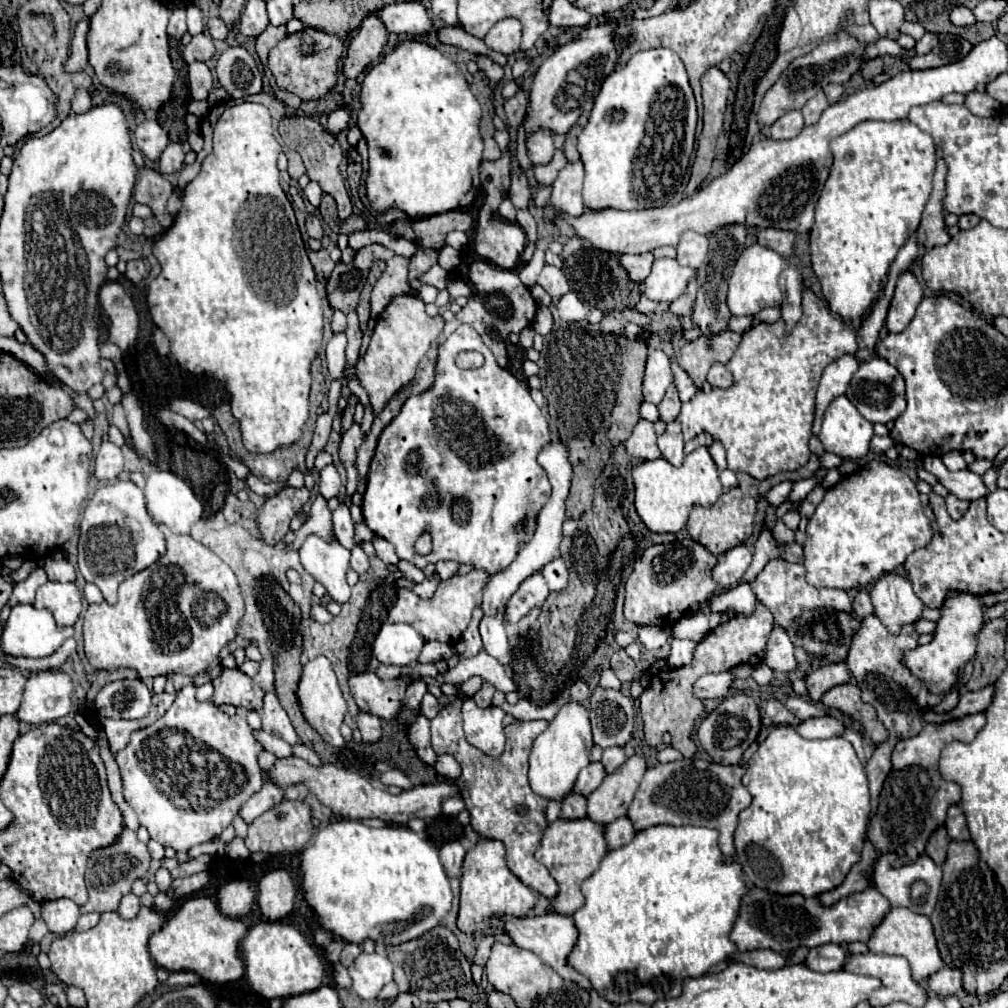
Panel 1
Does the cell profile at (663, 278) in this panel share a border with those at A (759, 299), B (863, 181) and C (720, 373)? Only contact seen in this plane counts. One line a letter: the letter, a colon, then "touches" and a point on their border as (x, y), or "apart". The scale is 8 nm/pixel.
A: apart
B: apart
C: apart

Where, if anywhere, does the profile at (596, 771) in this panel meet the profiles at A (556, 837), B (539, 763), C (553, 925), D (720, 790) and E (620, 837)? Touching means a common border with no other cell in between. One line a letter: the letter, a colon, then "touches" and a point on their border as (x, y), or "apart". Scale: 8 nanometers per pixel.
A: apart
B: touches (578, 775)
C: apart
D: apart
E: apart

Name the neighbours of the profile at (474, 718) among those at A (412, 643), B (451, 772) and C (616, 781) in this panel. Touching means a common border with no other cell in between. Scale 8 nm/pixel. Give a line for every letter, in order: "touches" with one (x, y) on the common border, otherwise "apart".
A: apart
B: apart
C: apart

